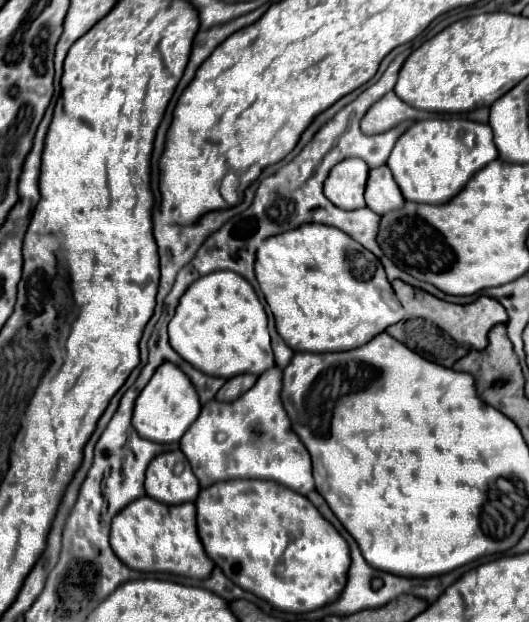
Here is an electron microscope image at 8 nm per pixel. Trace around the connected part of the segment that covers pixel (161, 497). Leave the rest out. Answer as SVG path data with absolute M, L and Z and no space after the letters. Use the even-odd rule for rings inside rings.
M181 450L163 452L149 464L145 472L145 492L147 496L163 502L163 504L183 504L183 502L195 502L199 494L199 482L195 474L191 472L191 466L185 460L185 454ZM183 460L185 470L183 474L175 476L173 466L175 462Z

